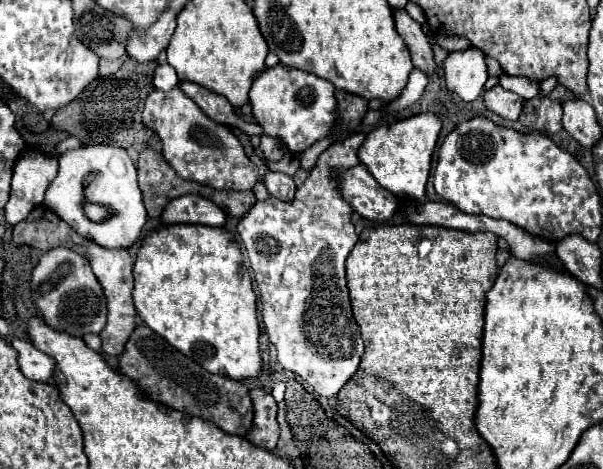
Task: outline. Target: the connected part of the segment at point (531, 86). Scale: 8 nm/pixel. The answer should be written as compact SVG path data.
M501 75L499 79L507 91L513 91L523 99L533 99L541 93L539 81L535 79L525 79L525 77L515 77L515 75Z

